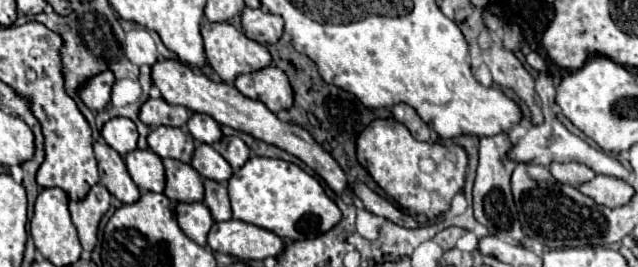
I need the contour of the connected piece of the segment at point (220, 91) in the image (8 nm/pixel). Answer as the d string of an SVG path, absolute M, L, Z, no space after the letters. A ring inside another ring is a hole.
M159 60L157 66L153 66L153 84L161 90L163 100L167 100L169 104L179 104L179 106L189 108L191 112L207 114L207 116L215 118L221 126L229 126L233 130L251 134L257 140L263 140L267 144L273 144L277 148L297 156L301 162L305 162L309 168L313 168L329 184L329 188L337 194L341 194L343 190L349 190L349 178L345 176L341 166L337 166L337 162L333 162L333 156L325 154L325 150L321 150L321 146L317 146L317 142L313 142L313 138L307 130L301 130L301 126L293 126L293 124L279 120L271 110L267 110L265 104L245 98L231 84L215 84L205 74L195 74L187 64L179 62L179 60Z

